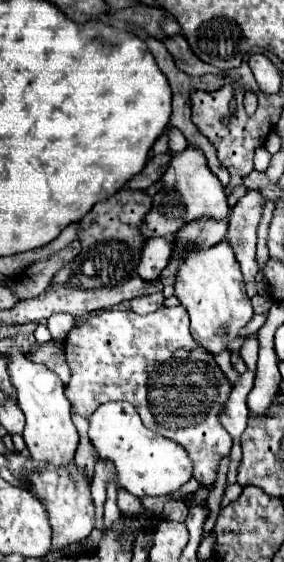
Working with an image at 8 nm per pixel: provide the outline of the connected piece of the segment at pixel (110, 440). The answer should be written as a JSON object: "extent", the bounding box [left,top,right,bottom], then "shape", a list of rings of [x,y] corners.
{"extent":[88,401,192,527],"shape":[[[126,401],[104,403],[98,407],[98,411],[92,413],[88,423],[90,423],[88,437],[96,449],[96,457],[100,461],[110,461],[116,469],[116,477],[108,481],[108,499],[106,499],[106,511],[104,511],[106,527],[108,523],[118,519],[118,505],[116,505],[118,489],[124,489],[136,497],[168,495],[178,491],[192,477],[192,463],[184,447],[144,427],[140,415],[130,403]]]}

